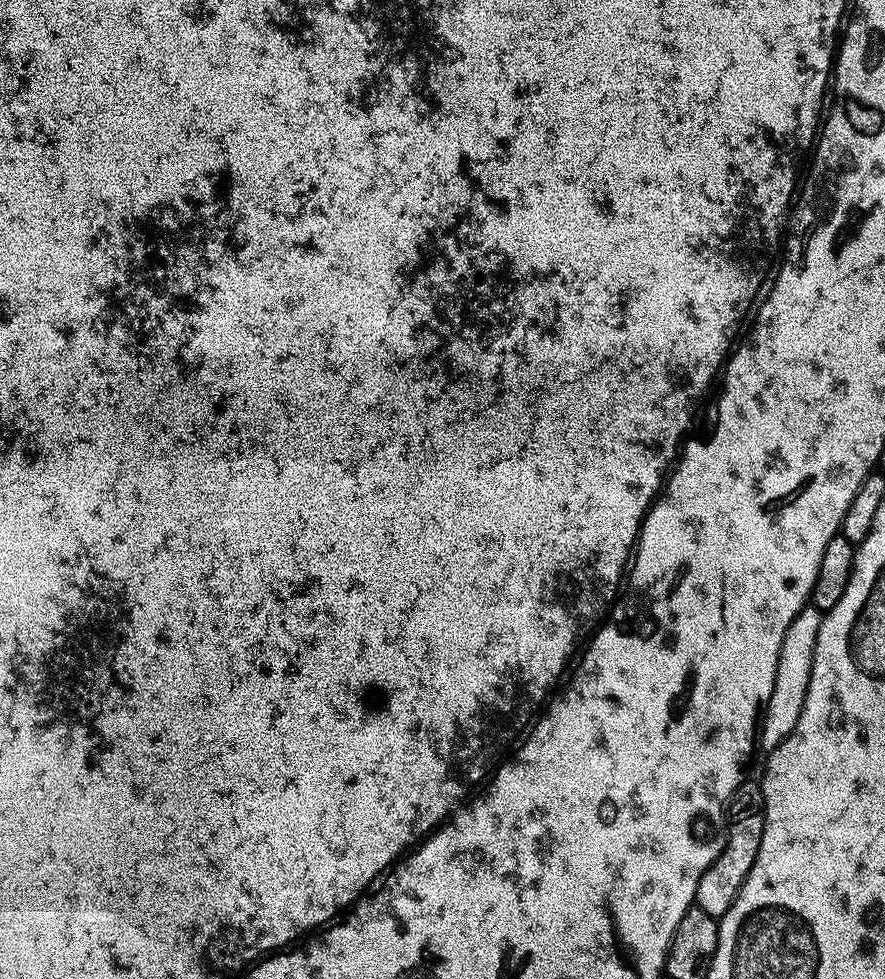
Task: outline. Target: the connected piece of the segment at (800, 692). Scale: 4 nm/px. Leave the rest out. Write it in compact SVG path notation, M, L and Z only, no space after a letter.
M806 606L798 610L798 618L790 622L790 630L782 638L782 650L778 650L778 670L774 673L774 690L770 690L768 703L762 709L762 719L758 724L758 748L761 753L773 752L798 726L798 717L802 714L802 702L806 702L806 690L810 686L810 670L814 662L814 642L818 642L818 630L822 613L817 608Z

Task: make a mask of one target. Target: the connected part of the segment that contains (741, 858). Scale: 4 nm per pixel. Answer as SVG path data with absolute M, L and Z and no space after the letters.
M741 783L735 793L735 803L740 803L744 813L728 828L728 837L722 840L722 847L718 858L714 858L712 865L698 878L698 890L694 901L695 907L706 910L706 914L717 918L726 914L730 906L734 906L734 898L738 898L738 890L746 882L746 874L750 874L750 866L754 866L754 858L758 858L758 846L762 846L762 830L764 829L764 813L760 807L762 793L759 783Z

